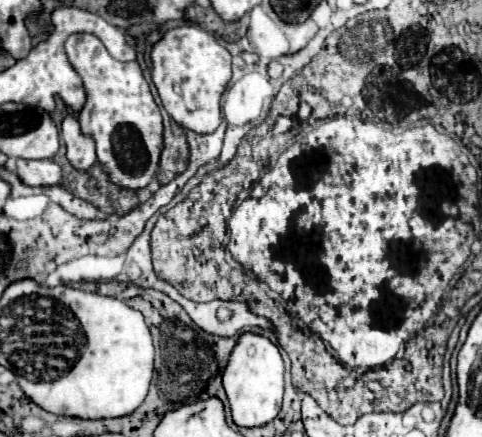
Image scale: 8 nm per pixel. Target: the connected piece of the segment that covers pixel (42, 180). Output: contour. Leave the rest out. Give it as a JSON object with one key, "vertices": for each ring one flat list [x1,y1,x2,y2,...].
{"vertices":[[17,160,17,174,29,186,53,186,61,182,61,168,53,160]]}

